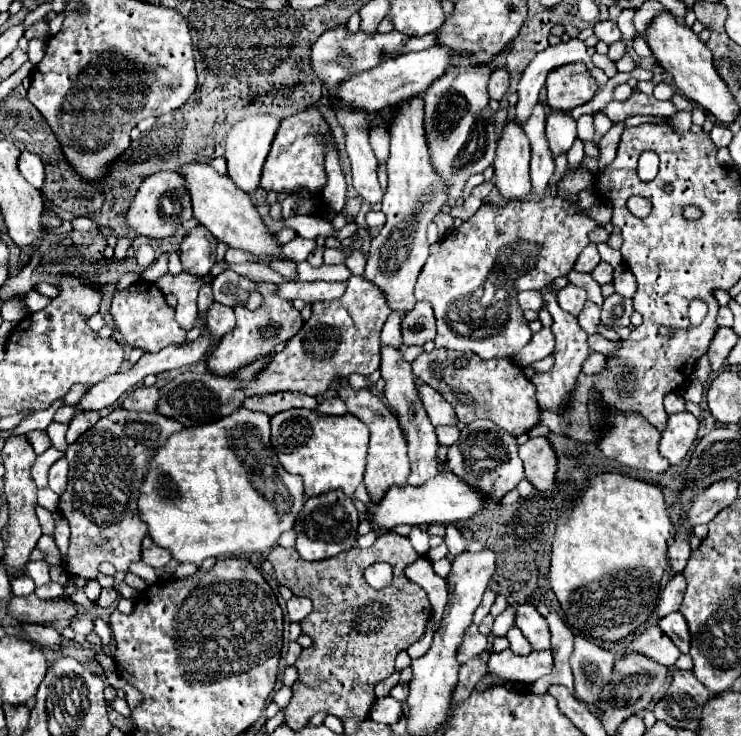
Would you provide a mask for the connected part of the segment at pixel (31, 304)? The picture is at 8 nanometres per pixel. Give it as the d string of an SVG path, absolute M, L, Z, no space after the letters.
M36 290L28 292L28 296L26 296L26 306L30 308L30 312L38 312L38 310L42 310L42 308L48 306L48 304L50 304L50 298L38 294Z

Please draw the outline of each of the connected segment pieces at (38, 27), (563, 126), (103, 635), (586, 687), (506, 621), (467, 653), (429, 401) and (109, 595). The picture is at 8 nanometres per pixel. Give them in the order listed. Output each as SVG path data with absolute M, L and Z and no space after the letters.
M36 22L36 24L32 24L32 26L24 32L24 36L26 36L28 40L34 40L34 38L44 40L48 34L50 34L50 32L48 32L48 24L46 24L46 22Z
M550 112L546 120L546 136L550 142L550 150L554 156L568 152L572 142L576 140L576 122L568 112Z
M102 619L94 620L94 632L100 636L103 648L108 646L110 640L112 639L111 630L108 623Z
M576 636L570 666L574 672L576 698L588 708L596 708L596 704L600 704L600 686L606 686L612 676L614 656L600 648L594 638Z
M508 606L496 620L494 620L494 628L492 628L492 634L498 634L498 636L506 636L506 632L514 626L514 608Z
M472 624L464 636L462 646L458 648L458 662L464 664L464 662L472 660L474 656L478 656L486 648L488 648L488 640L478 632L478 626Z
M418 384L416 388L420 388L420 402L424 404L426 414L434 426L440 426L440 424L454 426L456 424L454 408L440 396L440 392L436 392L434 388L428 388L428 384Z
M106 588L106 590L102 590L102 594L98 596L96 604L102 606L102 608L108 608L108 606L112 606L112 604L116 602L116 598L118 598L118 592L116 592L114 588Z

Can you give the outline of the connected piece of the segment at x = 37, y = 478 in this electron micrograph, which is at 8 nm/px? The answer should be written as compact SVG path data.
M50 446L44 454L40 454L38 458L36 458L36 462L34 462L34 466L32 466L32 478L34 478L34 482L38 484L38 488L46 488L48 486L48 470L50 470L50 466L58 460L58 458L62 458L64 456L64 452L60 452L60 450L56 450L54 446Z

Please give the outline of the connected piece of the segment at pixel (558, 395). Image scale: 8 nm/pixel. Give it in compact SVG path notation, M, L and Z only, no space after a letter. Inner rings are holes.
M546 286L542 290L544 298L546 298L546 310L552 314L554 318L554 324L552 324L552 332L554 332L554 338L556 338L556 348L554 348L554 366L550 372L542 372L538 376L532 378L532 384L536 386L536 398L538 398L538 404L540 408L548 408L550 412L556 412L556 408L562 408L564 406L564 400L568 400L570 392L574 390L576 386L576 378L578 374L582 372L582 364L584 360L588 358L590 354L590 348L588 348L588 334L580 328L578 320L574 316L570 316L568 312L564 312L558 302L556 302L556 290L552 290L550 286Z

